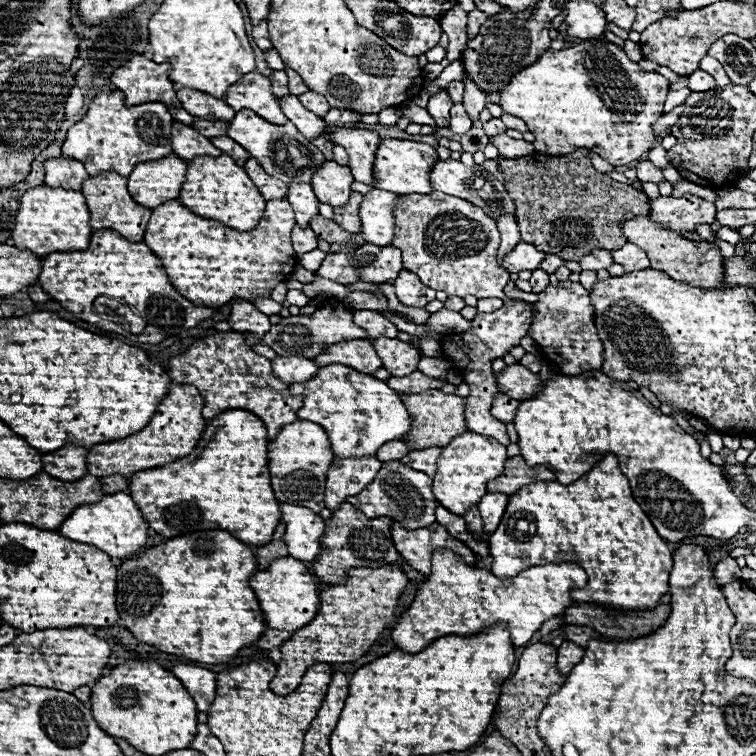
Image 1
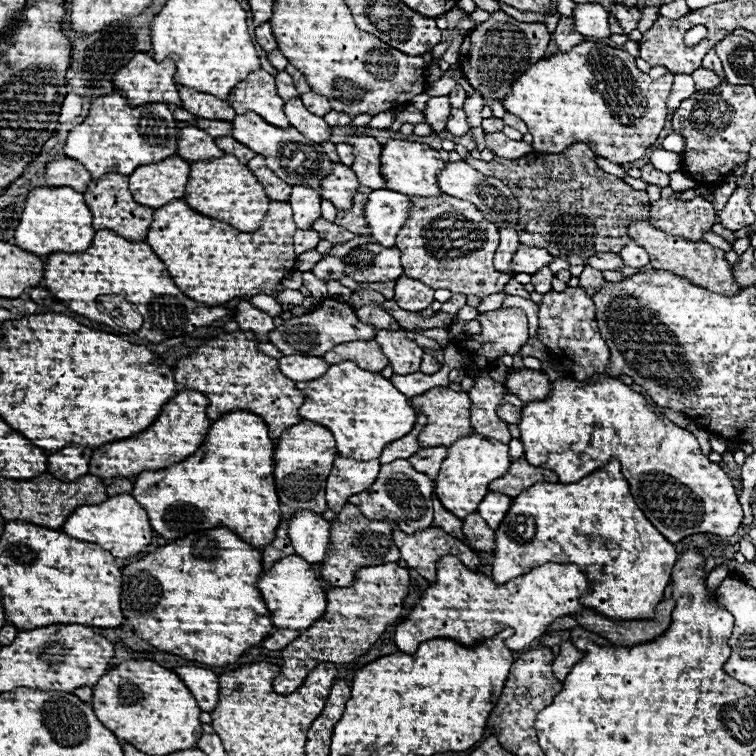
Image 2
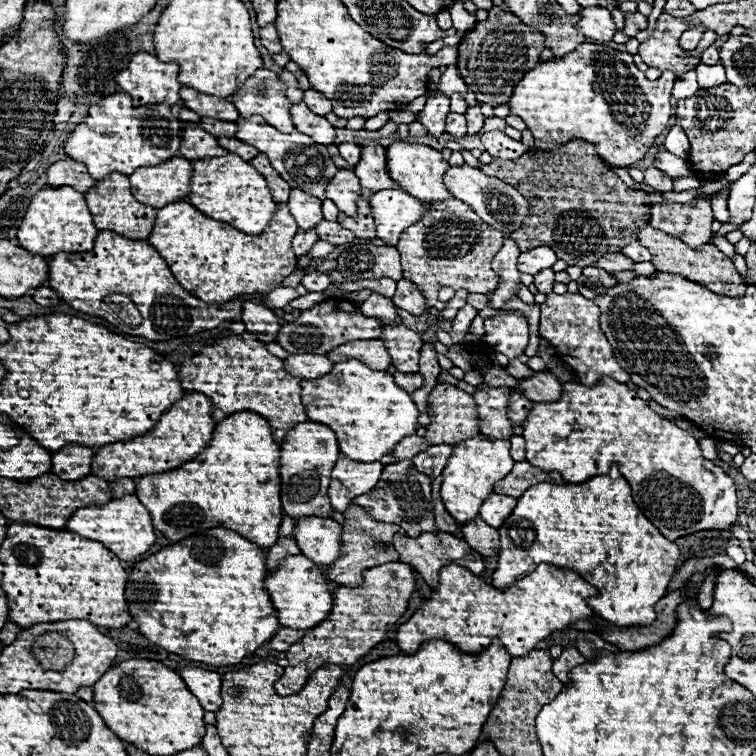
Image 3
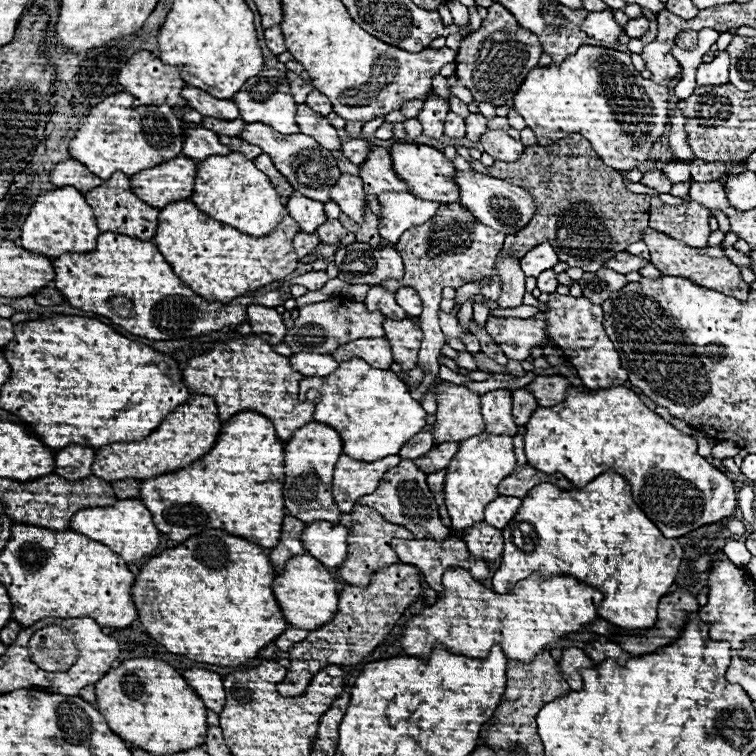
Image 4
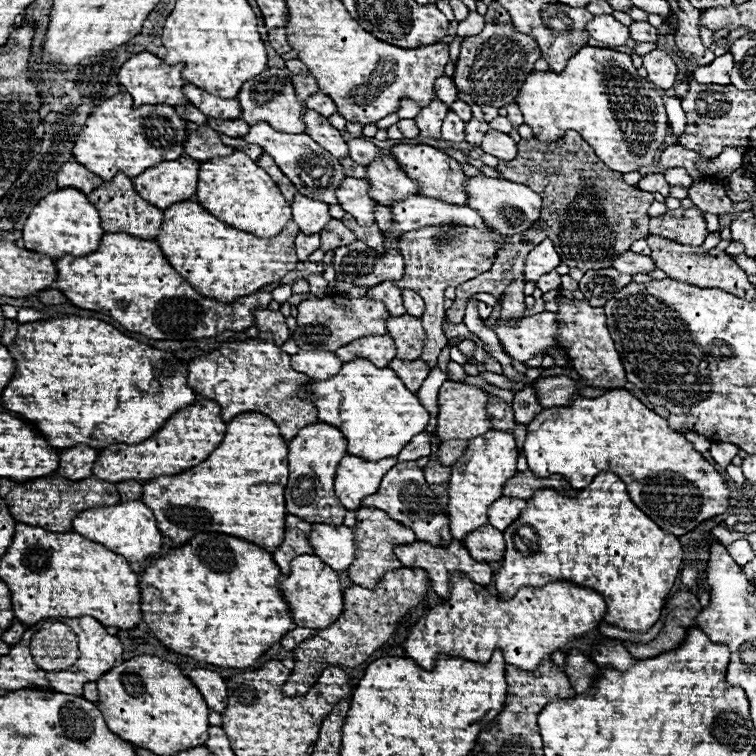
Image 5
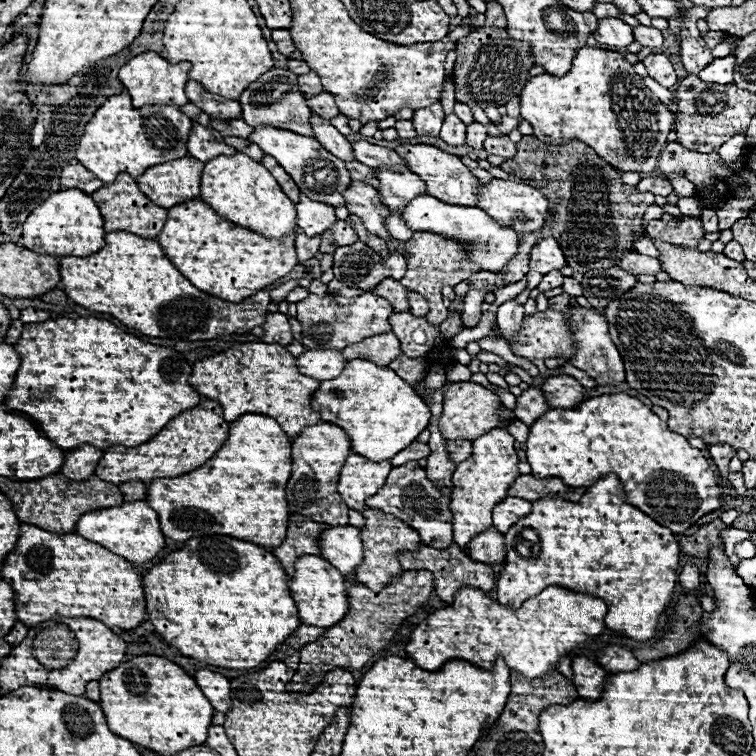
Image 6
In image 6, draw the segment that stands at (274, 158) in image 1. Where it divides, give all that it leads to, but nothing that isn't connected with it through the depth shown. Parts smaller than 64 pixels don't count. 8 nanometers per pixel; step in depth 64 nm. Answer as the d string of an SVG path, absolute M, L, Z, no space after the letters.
M270 126L256 128L254 134L248 136L248 140L258 144L266 154L274 156L278 160L278 164L292 176L292 180L296 182L296 186L300 188L302 194L306 194L308 198L312 198L316 202L330 204L334 208L346 206L346 198L342 196L342 192L346 192L350 188L350 182L352 182L350 172L348 172L344 160L336 158L334 154L328 154L328 150L324 150L320 146L320 142L316 142L314 138L304 138L290 130L276 130Z

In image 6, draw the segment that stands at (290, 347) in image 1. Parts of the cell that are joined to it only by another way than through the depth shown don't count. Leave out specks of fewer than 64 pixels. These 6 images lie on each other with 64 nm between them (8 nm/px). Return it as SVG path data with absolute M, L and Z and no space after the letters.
M364 292L356 298L334 296L328 294L324 298L310 294L308 298L300 300L298 304L298 320L302 324L302 346L306 350L342 350L350 344L362 342L372 334L382 334L392 330L388 324L390 314L394 312L392 304L386 298L376 296L374 292Z

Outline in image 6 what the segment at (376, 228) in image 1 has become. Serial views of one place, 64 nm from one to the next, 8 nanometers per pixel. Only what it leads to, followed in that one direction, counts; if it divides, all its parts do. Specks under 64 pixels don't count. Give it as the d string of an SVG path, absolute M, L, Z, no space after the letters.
M424 196L424 198L414 198L400 216L414 232L434 232L440 234L442 238L460 242L468 252L466 258L486 272L504 272L508 262L518 254L520 234L498 224L482 208L476 206L448 206L432 196Z

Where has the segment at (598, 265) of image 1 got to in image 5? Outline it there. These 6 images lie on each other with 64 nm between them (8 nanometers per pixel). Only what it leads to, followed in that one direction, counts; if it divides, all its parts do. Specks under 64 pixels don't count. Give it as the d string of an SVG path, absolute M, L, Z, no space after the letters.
M628 250L628 254L624 254L624 258L616 258L616 262L612 262L612 266L616 270L620 270L622 274L650 274L652 270L656 270L656 264L650 256L642 256L642 254L632 254L632 250Z

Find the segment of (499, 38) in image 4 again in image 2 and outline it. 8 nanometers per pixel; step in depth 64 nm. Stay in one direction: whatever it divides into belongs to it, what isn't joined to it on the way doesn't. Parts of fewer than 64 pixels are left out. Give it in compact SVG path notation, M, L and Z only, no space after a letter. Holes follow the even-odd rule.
M502 10L492 12L490 18L478 24L462 42L460 46L460 70L464 78L472 84L472 88L482 94L486 104L502 102L514 80L520 78L532 64L544 58L546 46L550 42L550 32L540 22L518 22L512 16L504 14ZM502 80L502 82L500 82Z

